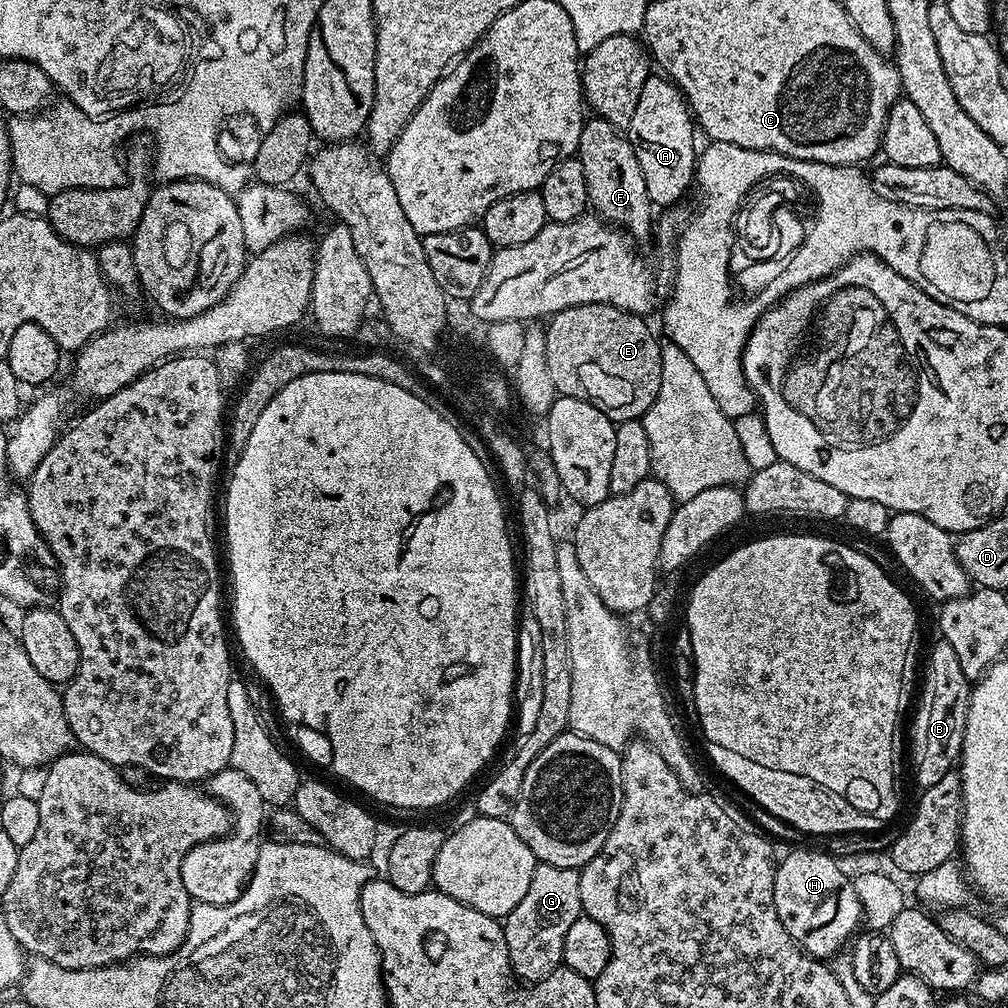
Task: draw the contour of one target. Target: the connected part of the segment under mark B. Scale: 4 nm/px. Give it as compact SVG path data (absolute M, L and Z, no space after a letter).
M943 638L937 639L937 644L928 652L924 685L912 716L912 776L916 779L917 789L942 782L942 778L957 767L964 741L969 691L970 681L962 670L962 662L958 662L958 654L954 654L954 646Z

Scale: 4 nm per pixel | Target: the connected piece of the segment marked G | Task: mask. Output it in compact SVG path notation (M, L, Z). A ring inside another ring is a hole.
M537 863L534 870L534 878L530 878L530 886L526 889L526 894L522 897L522 902L518 902L518 906L514 906L514 910L510 910L508 916L503 917L502 927L504 937L506 938L506 950L510 954L510 966L512 972L516 975L517 980L525 985L536 984L542 978L546 978L546 974L550 974L556 968L561 967L564 963L564 955L562 954L562 942L566 940L566 930L570 930L570 926L582 914L582 898L580 897L580 874L575 868L559 868L558 866L550 866L549 864Z

